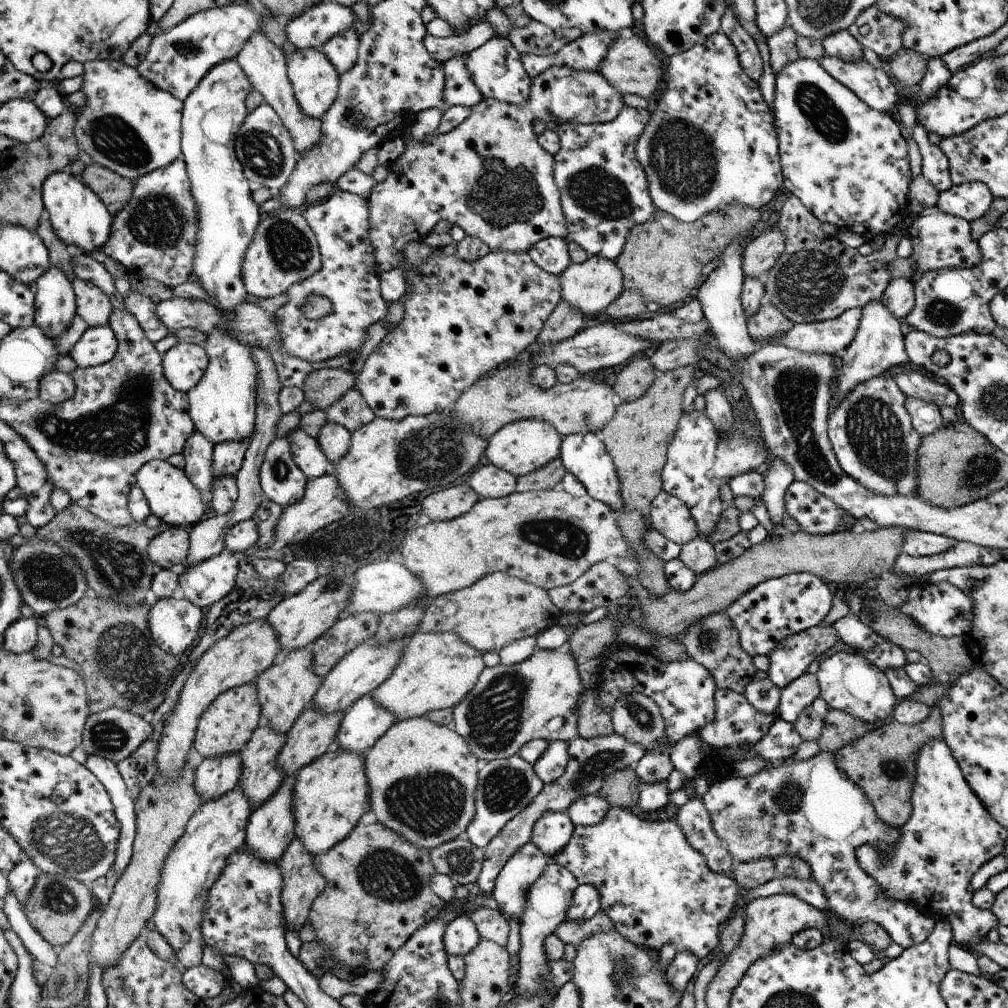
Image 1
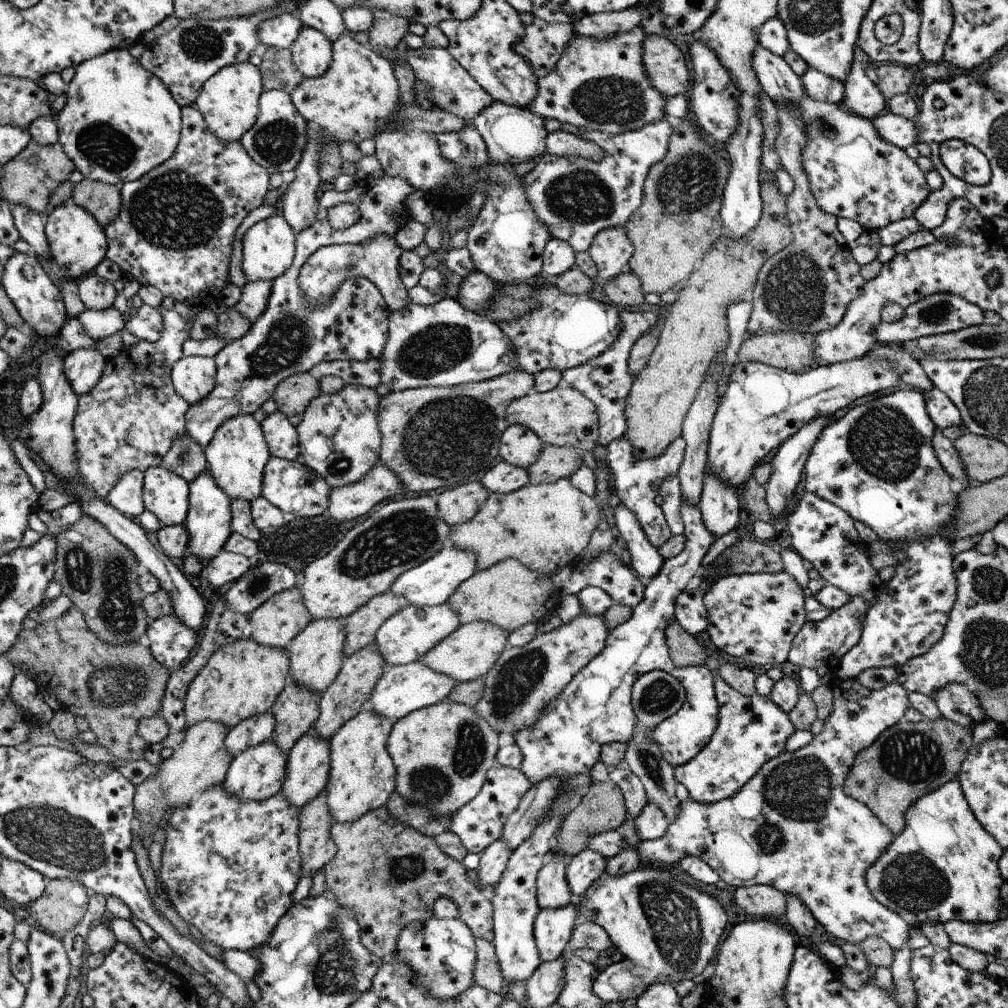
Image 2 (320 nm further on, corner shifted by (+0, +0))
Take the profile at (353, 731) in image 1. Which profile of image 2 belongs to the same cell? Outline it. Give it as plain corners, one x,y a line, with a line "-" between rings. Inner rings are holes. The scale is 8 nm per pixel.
421,660
410,662
408,665
391,666
382,674
366,708
396,724
416,710
442,703
453,693
458,684
457,680
450,678
449,675
430,670

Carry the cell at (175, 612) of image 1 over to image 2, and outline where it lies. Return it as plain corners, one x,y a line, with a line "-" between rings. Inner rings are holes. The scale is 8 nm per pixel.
172,614
148,621
146,636
154,658
172,672
185,664
186,658
191,658
190,652
196,646
194,632
193,627
186,626
182,618

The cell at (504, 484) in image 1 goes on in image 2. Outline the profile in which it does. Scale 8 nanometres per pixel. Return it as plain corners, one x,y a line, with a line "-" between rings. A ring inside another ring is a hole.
500,460
493,470
488,470
484,474
480,482
490,494
510,493
527,485
529,476
526,469

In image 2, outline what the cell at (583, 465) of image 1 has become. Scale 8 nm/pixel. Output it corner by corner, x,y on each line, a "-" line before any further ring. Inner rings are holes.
614,498
614,522
622,539
626,541
627,562
638,573
639,578
647,582
660,573
664,561
660,552
650,544
646,532
638,524
636,516
626,508
623,502

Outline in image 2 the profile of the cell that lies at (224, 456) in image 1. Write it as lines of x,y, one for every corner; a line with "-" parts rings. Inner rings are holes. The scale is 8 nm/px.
209,469
189,483
189,516
183,526
188,532
189,554
194,554
204,564
204,568
224,549
224,544
233,533
231,504
232,498
220,488
218,482
214,482

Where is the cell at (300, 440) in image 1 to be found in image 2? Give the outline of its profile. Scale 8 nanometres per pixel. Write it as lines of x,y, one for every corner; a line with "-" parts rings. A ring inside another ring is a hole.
276,412
268,415
261,424
271,456
292,461
300,459
298,430
290,424
288,417
283,413

